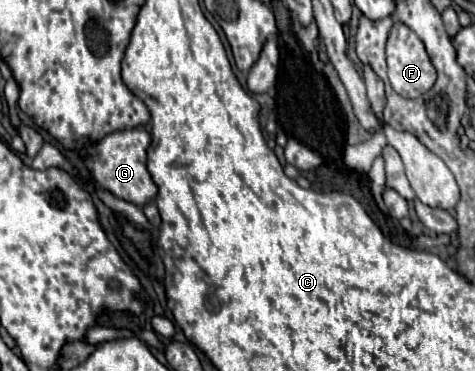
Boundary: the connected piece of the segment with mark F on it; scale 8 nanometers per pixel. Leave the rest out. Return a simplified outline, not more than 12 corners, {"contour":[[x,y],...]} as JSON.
{"contour":[[394,25],[388,79],[406,99],[434,87],[438,73],[422,39]]}

